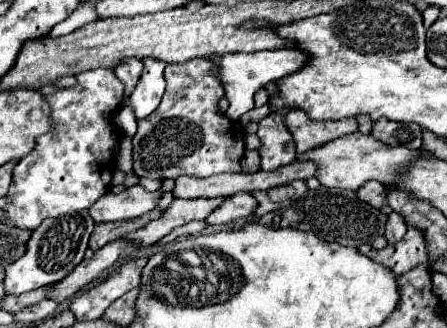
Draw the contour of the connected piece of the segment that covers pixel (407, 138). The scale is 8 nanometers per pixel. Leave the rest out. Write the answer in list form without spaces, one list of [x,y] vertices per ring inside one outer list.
[[[378,118],[376,122],[372,122],[370,134],[388,146],[408,146],[410,150],[418,150],[422,146],[422,128],[412,122],[408,124]]]

